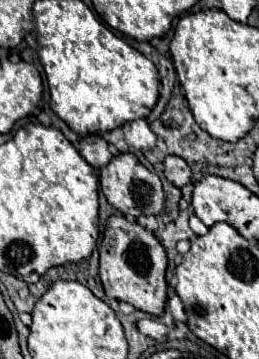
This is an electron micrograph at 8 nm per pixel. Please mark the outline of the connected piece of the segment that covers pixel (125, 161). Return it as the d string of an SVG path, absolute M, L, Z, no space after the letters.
M120 153L104 165L100 169L100 187L112 207L134 219L140 215L160 215L164 211L164 191L158 175L148 171L134 153Z

